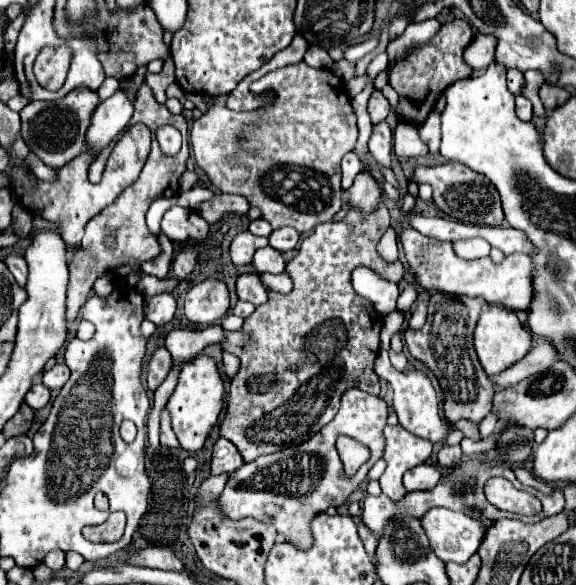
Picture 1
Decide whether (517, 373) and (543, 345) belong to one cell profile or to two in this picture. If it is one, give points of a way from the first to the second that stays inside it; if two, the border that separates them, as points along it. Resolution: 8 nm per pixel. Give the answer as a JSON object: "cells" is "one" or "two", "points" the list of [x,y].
{"cells":"one","points":[[532,360]]}

